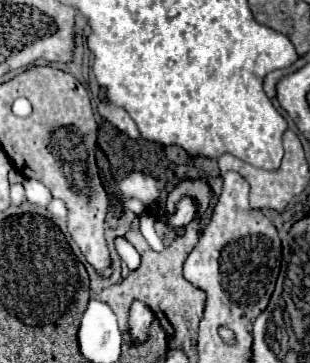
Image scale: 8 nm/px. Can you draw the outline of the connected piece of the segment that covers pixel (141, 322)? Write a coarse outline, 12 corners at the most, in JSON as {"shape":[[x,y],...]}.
{"shape":[[143,301],[129,309],[131,345],[149,339],[155,321],[153,311]]}

